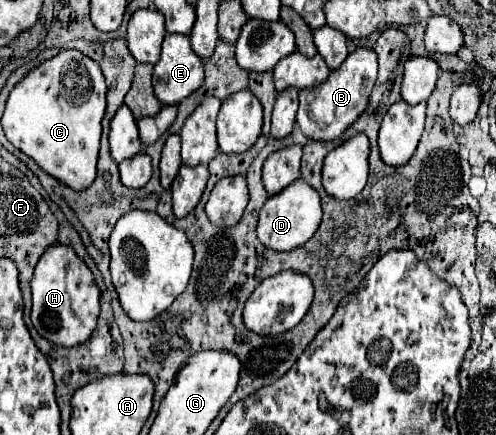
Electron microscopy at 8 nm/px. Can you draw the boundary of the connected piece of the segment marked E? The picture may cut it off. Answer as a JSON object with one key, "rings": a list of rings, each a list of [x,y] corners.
{"rings":[[[166,34],[162,42],[162,56],[160,62],[154,66],[154,76],[152,76],[152,86],[156,98],[164,106],[174,106],[192,92],[196,92],[204,82],[204,64],[202,60],[192,52],[190,40],[184,34]]]}

